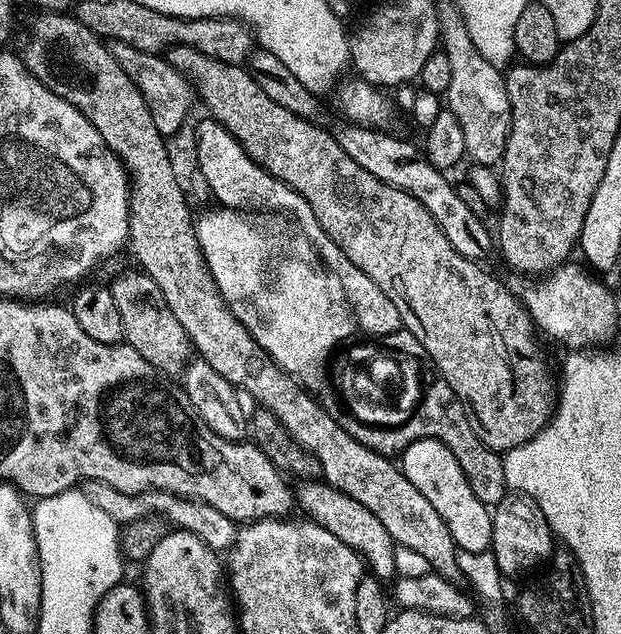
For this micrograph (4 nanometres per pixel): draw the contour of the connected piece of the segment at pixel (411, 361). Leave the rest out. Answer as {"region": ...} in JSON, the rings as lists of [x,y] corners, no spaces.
{"region":[[[367,344],[355,346],[348,352],[341,372],[341,392],[354,419],[375,427],[399,427],[412,416],[422,397],[423,381],[419,362],[407,352],[373,353]]]}

